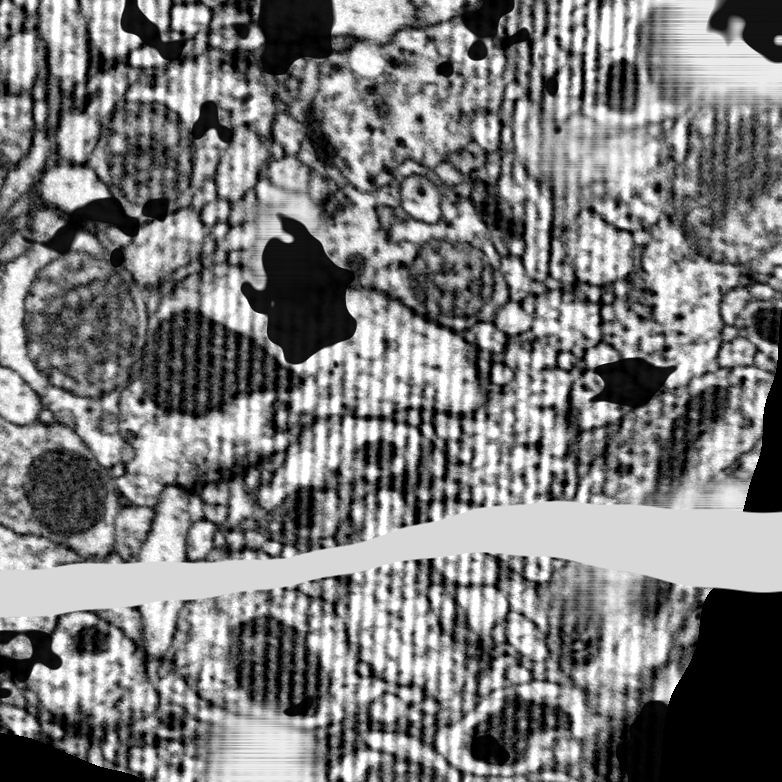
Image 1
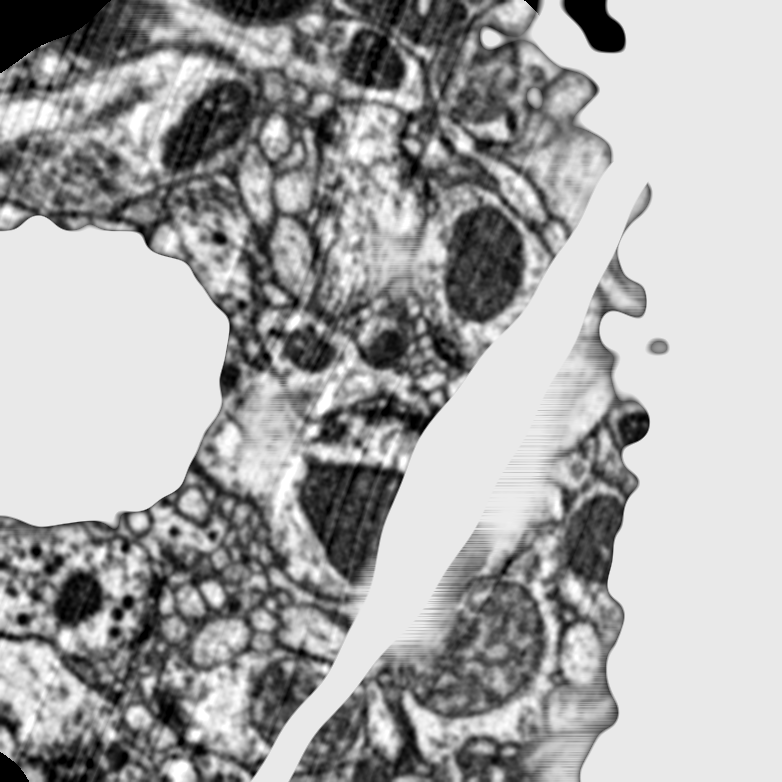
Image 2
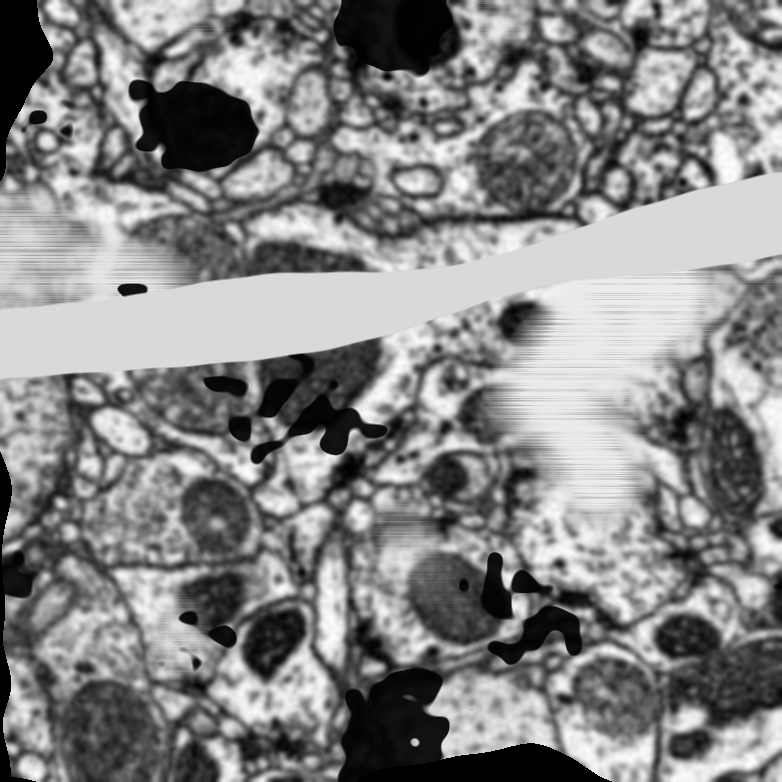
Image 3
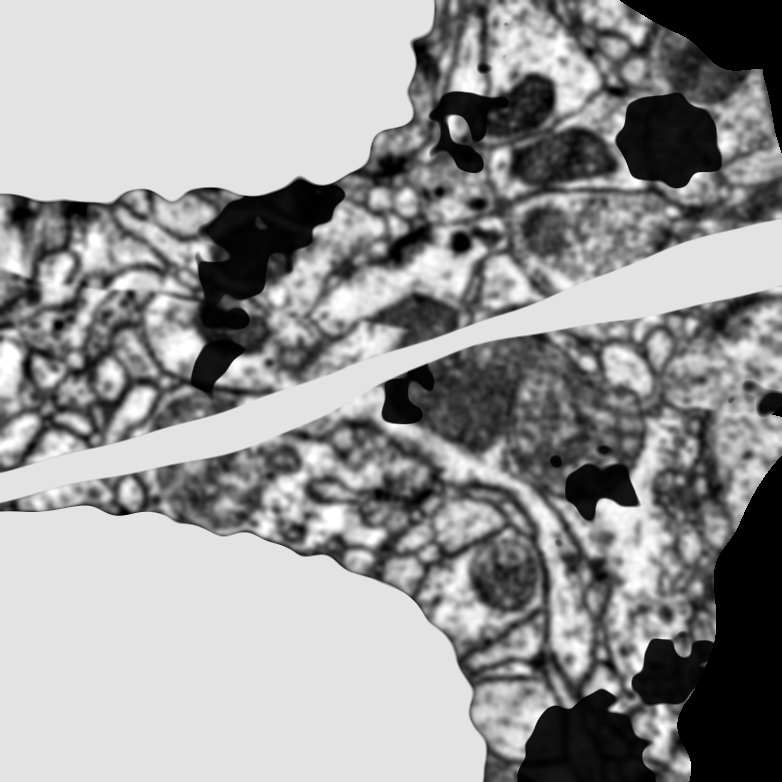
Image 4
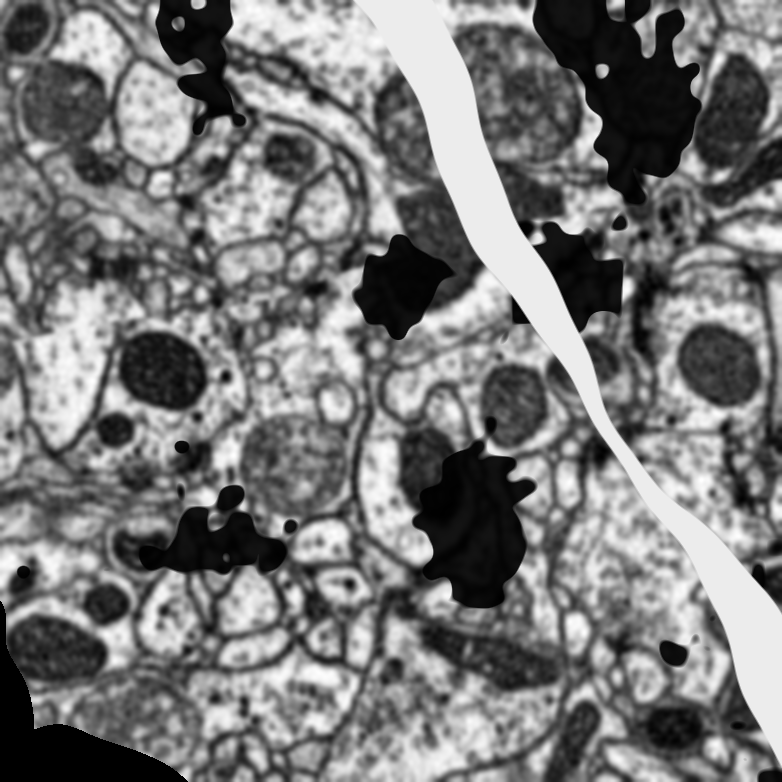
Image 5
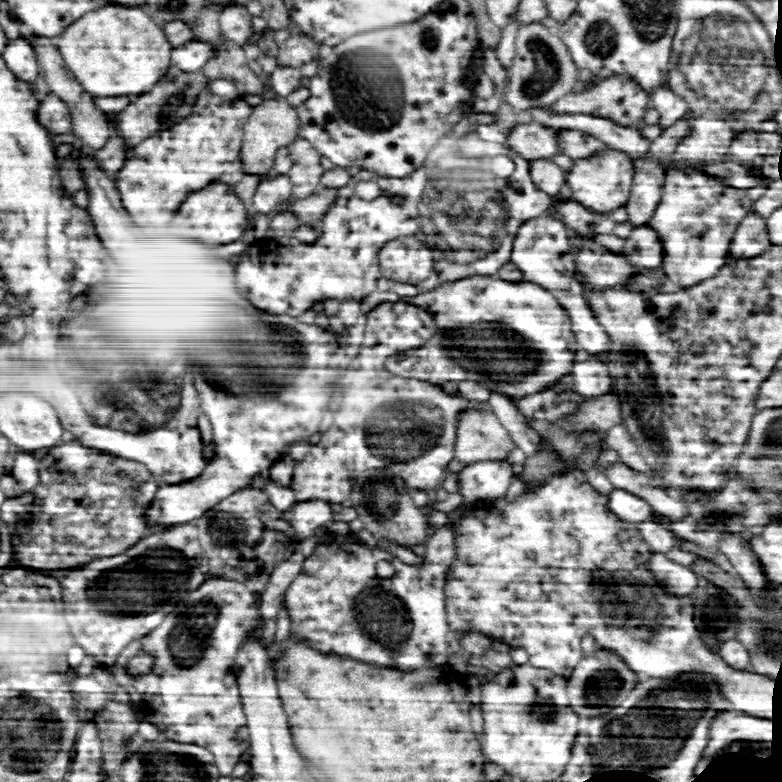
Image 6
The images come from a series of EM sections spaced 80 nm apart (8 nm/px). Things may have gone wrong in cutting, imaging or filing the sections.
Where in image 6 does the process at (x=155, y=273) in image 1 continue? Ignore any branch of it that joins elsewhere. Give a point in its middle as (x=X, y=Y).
(x=213, y=217)

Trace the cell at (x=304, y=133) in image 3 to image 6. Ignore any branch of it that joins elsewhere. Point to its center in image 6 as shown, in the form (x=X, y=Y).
(x=273, y=126)

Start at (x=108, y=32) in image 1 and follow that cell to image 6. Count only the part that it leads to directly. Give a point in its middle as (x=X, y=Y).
(x=114, y=51)

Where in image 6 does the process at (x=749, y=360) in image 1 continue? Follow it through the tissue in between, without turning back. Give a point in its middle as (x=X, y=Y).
(x=752, y=237)

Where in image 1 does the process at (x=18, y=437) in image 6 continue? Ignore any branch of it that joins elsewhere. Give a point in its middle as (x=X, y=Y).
(x=11, y=398)

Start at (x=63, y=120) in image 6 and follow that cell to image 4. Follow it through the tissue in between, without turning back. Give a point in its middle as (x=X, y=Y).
(x=602, y=684)

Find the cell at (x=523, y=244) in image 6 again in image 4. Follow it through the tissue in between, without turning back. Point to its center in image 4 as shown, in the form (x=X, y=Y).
(x=136, y=403)

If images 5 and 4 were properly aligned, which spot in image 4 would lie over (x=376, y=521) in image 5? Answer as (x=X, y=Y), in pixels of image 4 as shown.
(x=164, y=359)

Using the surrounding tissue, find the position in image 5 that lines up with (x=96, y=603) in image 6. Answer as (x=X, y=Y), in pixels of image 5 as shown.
(x=747, y=70)

